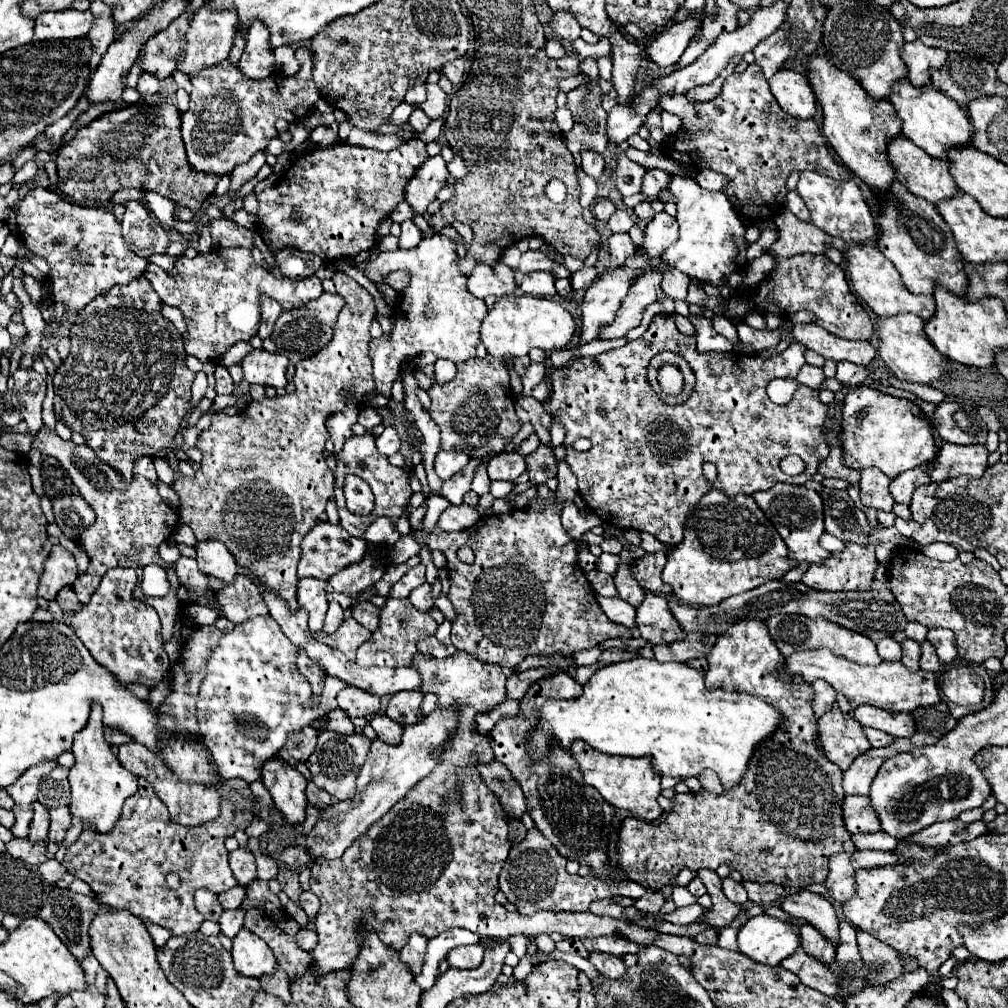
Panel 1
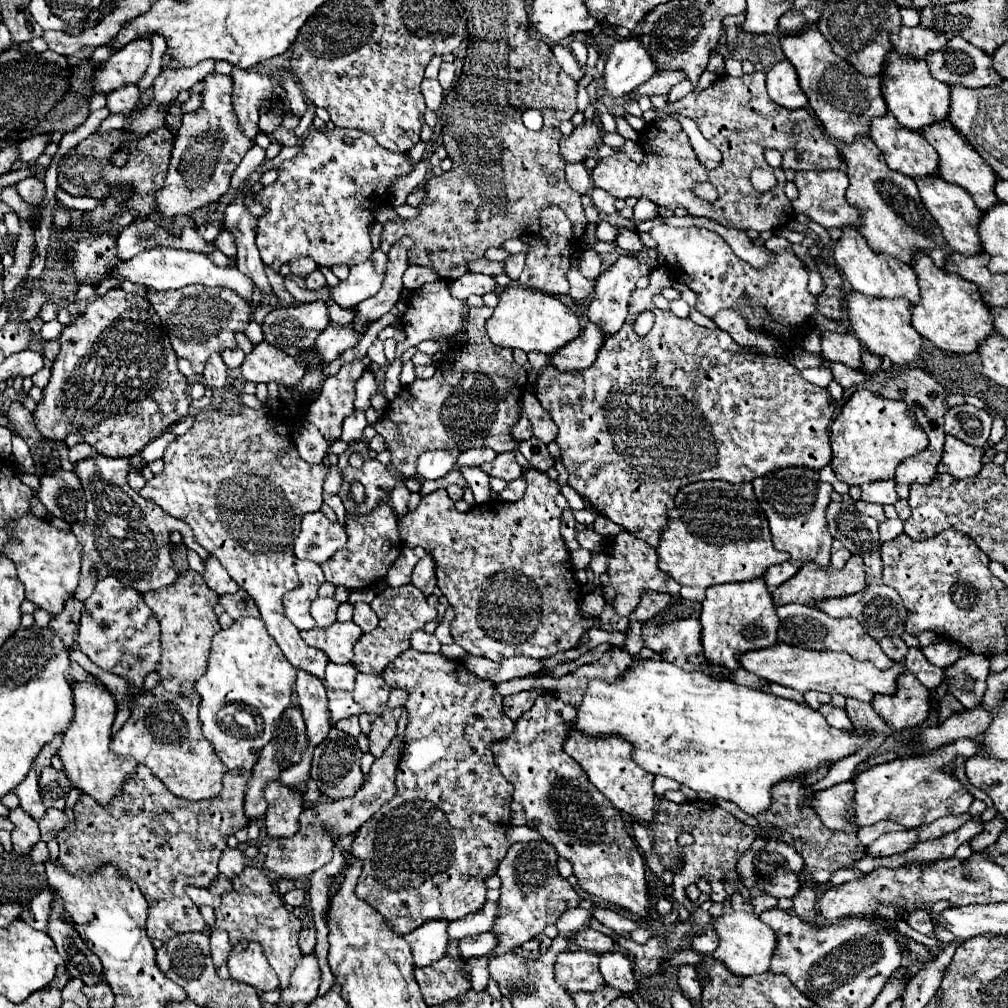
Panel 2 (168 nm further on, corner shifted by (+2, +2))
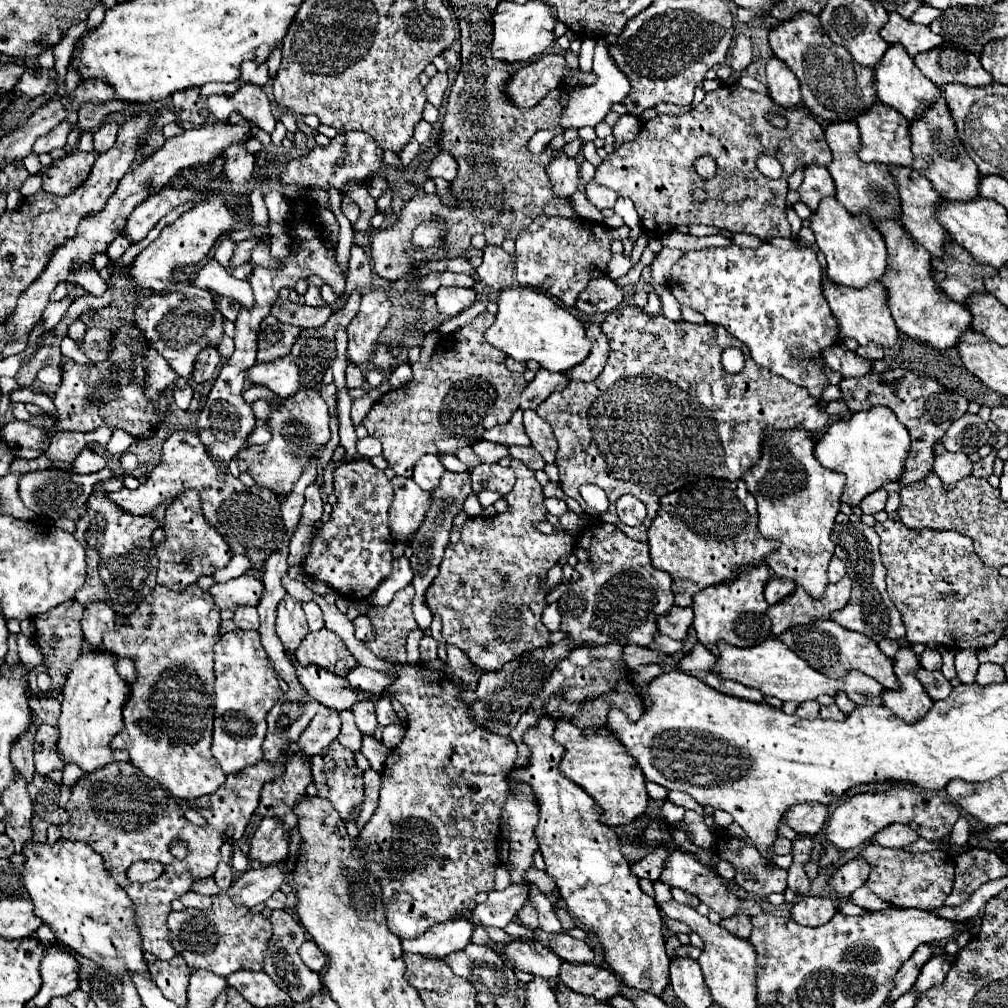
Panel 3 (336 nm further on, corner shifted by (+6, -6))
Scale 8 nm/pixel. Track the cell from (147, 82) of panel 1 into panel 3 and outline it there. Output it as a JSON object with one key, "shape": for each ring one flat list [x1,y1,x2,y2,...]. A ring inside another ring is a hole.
{"shape":[[103,122,103,124,93,132,95,150,97,150,97,152,107,152,107,150,115,144,117,132,119,132,119,124,117,124,117,122]]}

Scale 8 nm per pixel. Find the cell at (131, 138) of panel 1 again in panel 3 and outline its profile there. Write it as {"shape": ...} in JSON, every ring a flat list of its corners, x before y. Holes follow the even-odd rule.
{"shape":[[73,152,65,158,53,162,49,168,43,170,43,190,55,196,67,196,69,192,77,190,83,180,87,180,87,174,91,172,91,166,99,154,97,152]]}

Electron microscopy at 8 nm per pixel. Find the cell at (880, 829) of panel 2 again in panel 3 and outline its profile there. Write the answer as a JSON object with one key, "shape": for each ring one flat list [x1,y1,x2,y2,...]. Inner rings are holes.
{"shape":[[891,824,881,832,877,832,869,840,869,844,879,844,883,848,907,848,915,840,917,840,917,834,911,828,907,828,905,824]]}

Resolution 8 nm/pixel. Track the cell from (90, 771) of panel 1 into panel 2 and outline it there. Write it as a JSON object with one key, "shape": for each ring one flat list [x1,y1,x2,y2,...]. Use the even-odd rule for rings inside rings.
{"shape":[[89,676,83,682,73,682,73,698,75,698,75,718,71,720,71,726,63,734,61,746,59,746,59,758,63,762,63,770,67,778,83,792,93,796,99,804,107,804,131,778,131,772,135,772,137,764,131,758,115,756,109,748,111,740,111,726,115,720,117,704,115,698,103,688,103,682]]}

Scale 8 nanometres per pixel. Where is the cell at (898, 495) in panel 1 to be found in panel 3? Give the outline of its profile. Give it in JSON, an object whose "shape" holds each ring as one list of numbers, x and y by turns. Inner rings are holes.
{"shape":[[895,368,887,370,881,374,867,374,863,378,843,378,841,384,841,394,843,402,849,406,851,412,867,410,873,406,887,406,895,412,899,422,909,430,911,436,911,460,907,462,907,472,901,476,901,484,913,484,925,480,927,474,933,472,933,452,935,452,935,442,941,440,945,430,967,412,967,400,959,396,955,390,943,388,933,378,923,378,915,376,909,370]]}

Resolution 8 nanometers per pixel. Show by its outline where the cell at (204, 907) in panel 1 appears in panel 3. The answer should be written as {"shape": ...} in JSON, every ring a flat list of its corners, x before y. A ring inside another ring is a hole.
{"shape":[[191,890,185,892,179,900,181,900,183,906,187,906,187,908,199,908,199,910,207,910,207,908,211,908,211,898,199,896,197,892,191,892]]}

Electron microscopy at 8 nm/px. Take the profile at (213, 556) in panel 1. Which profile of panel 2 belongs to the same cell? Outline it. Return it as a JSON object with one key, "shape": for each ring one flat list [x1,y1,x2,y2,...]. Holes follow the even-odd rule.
{"shape":[[209,556,209,560,205,562,205,582,211,590,215,590,219,596,221,594,235,594,239,590,239,586,235,584,235,580,231,580,231,576,227,576,227,570,219,564,219,560,215,560,215,556]]}

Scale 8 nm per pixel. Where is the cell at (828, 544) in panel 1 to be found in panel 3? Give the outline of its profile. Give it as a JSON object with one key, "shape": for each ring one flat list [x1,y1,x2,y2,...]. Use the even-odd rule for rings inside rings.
{"shape":[[833,556,831,558,831,564,829,564,829,582,839,582,843,576,845,576,845,564,837,558,837,556]]}

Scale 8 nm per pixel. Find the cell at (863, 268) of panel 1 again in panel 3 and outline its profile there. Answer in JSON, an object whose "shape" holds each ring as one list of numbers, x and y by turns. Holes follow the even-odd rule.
{"shape":[[827,198,821,200,817,212,811,216,811,230,815,232,819,250,825,254,831,282,861,290,883,280,887,272,887,246,875,228,867,228,867,220,847,216,847,210,835,198]]}

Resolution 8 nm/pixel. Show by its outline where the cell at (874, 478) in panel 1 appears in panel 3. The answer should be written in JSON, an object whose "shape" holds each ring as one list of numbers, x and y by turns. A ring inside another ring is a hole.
{"shape":[[881,488,879,492,865,496,863,502,859,504,859,508,863,510,863,514,875,514,875,512,885,510,885,502,887,502,887,492]]}

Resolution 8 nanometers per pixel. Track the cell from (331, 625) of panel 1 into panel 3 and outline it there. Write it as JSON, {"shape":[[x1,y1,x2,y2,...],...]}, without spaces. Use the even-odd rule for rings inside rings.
{"shape":[[305,602,303,604,303,612,307,616,307,624,309,624,309,630,311,632,317,632,321,630,325,624,323,624,323,614,321,614,321,608,315,604,315,602]]}

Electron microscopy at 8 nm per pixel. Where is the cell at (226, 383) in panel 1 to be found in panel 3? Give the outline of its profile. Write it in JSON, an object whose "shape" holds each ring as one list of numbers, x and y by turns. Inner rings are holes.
{"shape":[[205,348,203,354,199,354,199,364,195,364,195,372,193,372,193,382,203,384,207,380,211,380,217,372,217,366,221,362,221,356,215,348]]}

